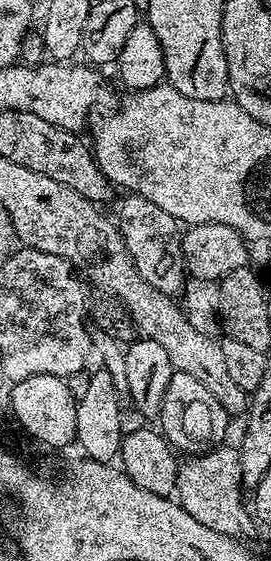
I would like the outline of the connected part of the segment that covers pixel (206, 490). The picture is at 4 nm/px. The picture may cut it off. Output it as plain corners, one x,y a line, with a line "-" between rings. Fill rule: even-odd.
230,443
219,444
206,451
201,455
191,456
185,458
185,463
182,462
177,468
176,477
176,500
180,507
186,509
186,513
190,517
194,517
196,521
206,525
207,528
214,529
215,532
232,538
244,537
250,529
250,521
252,522
251,512
242,506
242,493
244,493
244,486
241,481
241,459
239,450

